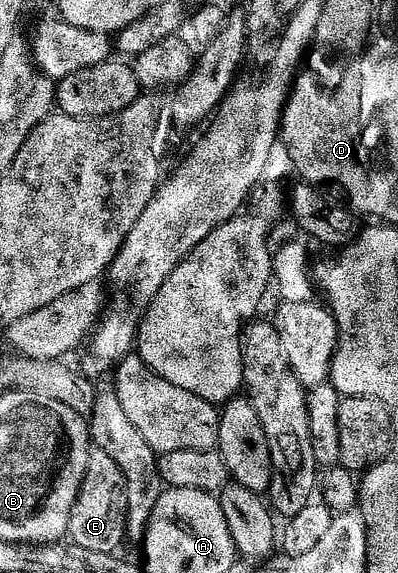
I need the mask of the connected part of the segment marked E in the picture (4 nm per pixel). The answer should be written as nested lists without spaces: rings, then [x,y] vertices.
[[[97,449],[91,453],[90,460],[84,463],[78,497],[68,521],[68,539],[82,549],[114,555],[126,536],[126,479],[109,452]]]

